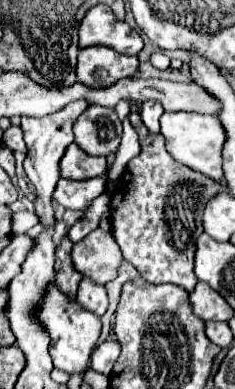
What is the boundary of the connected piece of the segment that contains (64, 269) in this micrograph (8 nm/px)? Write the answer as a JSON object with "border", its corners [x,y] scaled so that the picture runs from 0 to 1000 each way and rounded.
{"border":[[[289,609],[264,614],[264,625],[238,635],[238,738],[255,753],[272,753],[289,769],[323,763],[323,743],[340,728],[340,702],[323,702],[306,666],[298,666],[306,625]]]}

